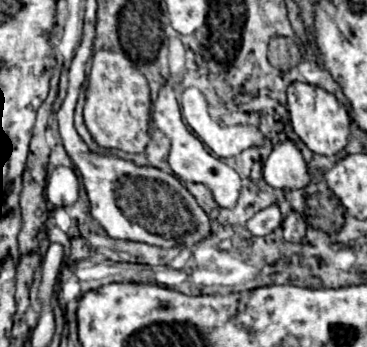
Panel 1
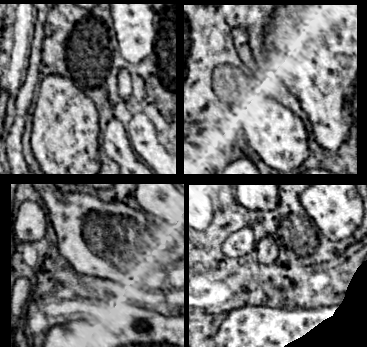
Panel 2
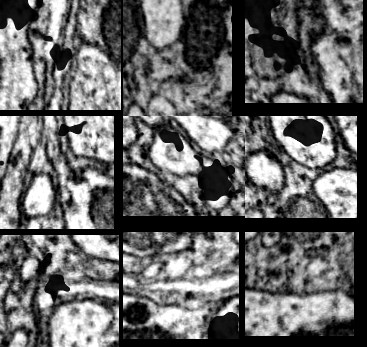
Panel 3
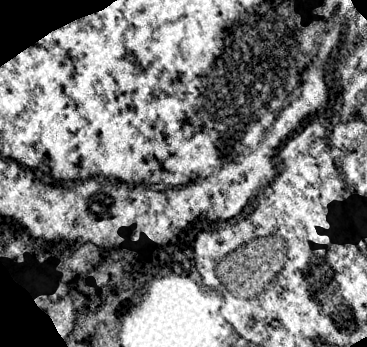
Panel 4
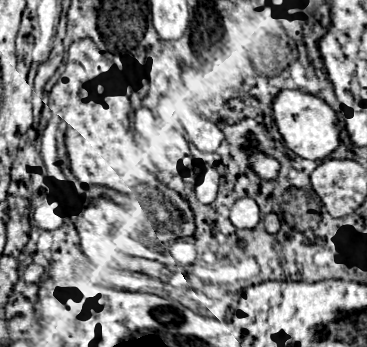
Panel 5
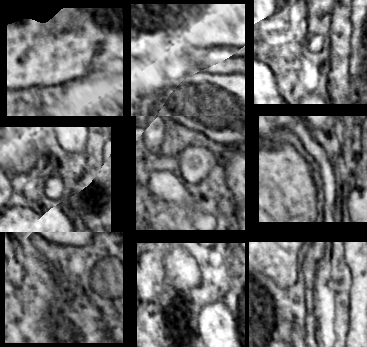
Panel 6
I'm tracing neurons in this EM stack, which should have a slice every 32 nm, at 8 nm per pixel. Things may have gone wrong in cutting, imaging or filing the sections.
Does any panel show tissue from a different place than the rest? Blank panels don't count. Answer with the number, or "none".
4

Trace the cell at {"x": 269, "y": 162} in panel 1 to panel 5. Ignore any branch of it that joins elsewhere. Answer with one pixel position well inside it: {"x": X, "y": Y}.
{"x": 266, "y": 167}

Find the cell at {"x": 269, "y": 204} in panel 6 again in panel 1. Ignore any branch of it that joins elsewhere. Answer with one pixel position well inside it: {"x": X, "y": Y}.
{"x": 117, "y": 113}

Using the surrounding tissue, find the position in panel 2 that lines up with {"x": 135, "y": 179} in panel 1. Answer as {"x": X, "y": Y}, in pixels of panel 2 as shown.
{"x": 101, "y": 214}

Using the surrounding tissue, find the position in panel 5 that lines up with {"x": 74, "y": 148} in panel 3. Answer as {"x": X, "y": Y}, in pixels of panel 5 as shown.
{"x": 80, "y": 173}

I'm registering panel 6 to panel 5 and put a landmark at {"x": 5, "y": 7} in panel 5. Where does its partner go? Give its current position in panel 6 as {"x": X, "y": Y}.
{"x": 366, "y": 306}

